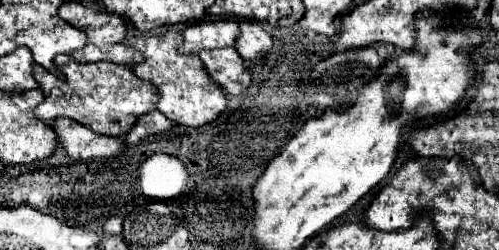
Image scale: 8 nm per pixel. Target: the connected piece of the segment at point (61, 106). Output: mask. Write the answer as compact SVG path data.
M61 55L61 65L57 65L57 71L59 73L49 73L35 63L37 81L45 91L45 103L37 109L37 117L41 117L47 125L53 125L53 119L57 117L71 117L95 133L121 137L137 123L141 115L157 109L157 87L139 79L127 65L115 65L107 61L81 65L67 55Z

